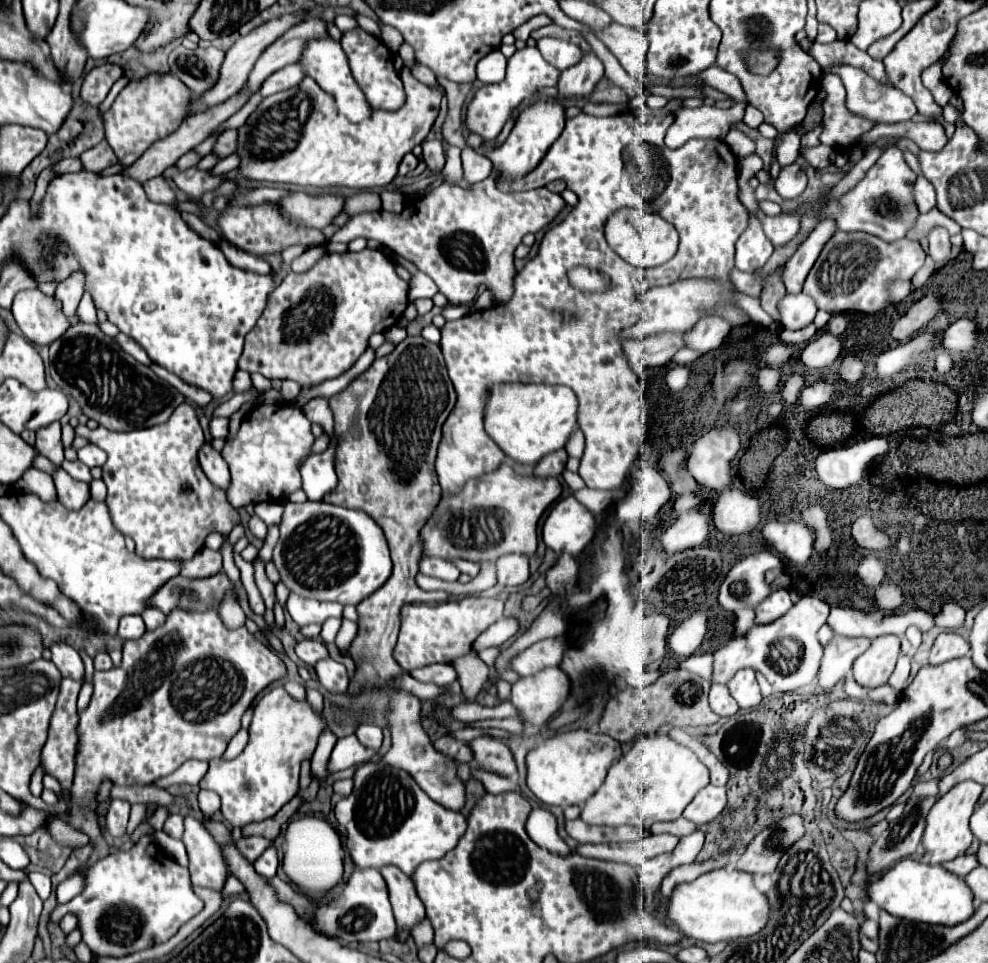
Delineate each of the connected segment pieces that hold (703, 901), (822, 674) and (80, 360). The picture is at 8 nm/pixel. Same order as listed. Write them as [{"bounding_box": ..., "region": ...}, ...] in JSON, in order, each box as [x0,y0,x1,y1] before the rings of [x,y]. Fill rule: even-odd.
[{"bounding_box":[666,869,770,943],"region":[[[714,869],[702,873],[698,879],[680,883],[674,887],[672,897],[666,903],[666,917],[686,935],[696,941],[716,943],[716,941],[732,941],[738,937],[756,935],[766,923],[770,915],[770,905],[766,895],[762,895],[752,885],[752,875],[742,873],[738,869]]]},{"bounding_box":[818,635,870,689],"region":[[[836,635],[828,645],[824,645],[824,657],[820,661],[818,685],[822,689],[832,689],[838,681],[842,681],[850,669],[854,659],[870,647],[870,639],[858,637],[840,637]]]},{"bounding_box":[50,323,184,431],"region":[[[72,323],[72,327],[50,345],[50,377],[70,393],[88,419],[110,431],[132,431],[164,423],[184,403],[184,395],[162,381],[150,367],[124,353],[120,345],[96,325]]]}]

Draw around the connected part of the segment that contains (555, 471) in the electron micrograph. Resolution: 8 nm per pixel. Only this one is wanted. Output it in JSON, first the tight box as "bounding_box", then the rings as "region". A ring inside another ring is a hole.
{"bounding_box":[534,451,566,477],"region":[[[554,451],[554,455],[546,455],[546,459],[542,459],[542,463],[536,465],[534,475],[536,477],[560,477],[564,467],[566,467],[566,451]]]}

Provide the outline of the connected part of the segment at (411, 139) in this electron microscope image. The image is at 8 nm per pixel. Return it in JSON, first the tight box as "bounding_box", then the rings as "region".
{"bounding_box":[238,67,440,189],"region":[[[403,67],[400,77],[406,93],[404,107],[398,111],[378,111],[372,109],[366,123],[342,121],[338,115],[338,103],[330,93],[318,89],[314,79],[302,79],[302,87],[290,87],[286,91],[266,97],[260,107],[248,117],[246,125],[238,129],[238,155],[242,159],[238,171],[240,177],[254,181],[276,181],[276,183],[294,183],[302,187],[352,187],[352,189],[376,189],[388,185],[398,171],[398,165],[406,153],[420,145],[428,131],[432,129],[434,119],[440,109],[440,93],[428,85],[416,81],[410,70]]]}

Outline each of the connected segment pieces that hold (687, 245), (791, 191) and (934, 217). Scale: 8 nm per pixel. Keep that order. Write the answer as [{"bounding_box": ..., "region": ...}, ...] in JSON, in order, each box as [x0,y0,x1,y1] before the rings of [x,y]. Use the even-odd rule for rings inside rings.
[{"bounding_box":[436,99,748,495],"region":[[[670,99],[668,105],[666,105],[664,109],[658,109],[658,111],[634,109],[634,111],[618,113],[618,115],[612,115],[612,117],[594,117],[594,115],[586,115],[586,113],[580,113],[580,115],[576,115],[576,117],[570,117],[570,119],[566,119],[566,127],[564,127],[562,135],[550,145],[550,151],[546,151],[546,157],[542,159],[542,163],[540,163],[530,175],[526,175],[526,179],[518,179],[518,183],[514,183],[514,189],[516,189],[516,191],[527,191],[545,187],[550,181],[554,181],[554,179],[564,179],[566,185],[568,185],[568,189],[572,189],[572,191],[578,195],[580,201],[578,201],[576,209],[570,211],[570,215],[568,215],[560,225],[556,225],[556,227],[552,227],[550,231],[546,231],[546,235],[544,235],[544,239],[542,239],[542,243],[540,243],[540,247],[538,247],[538,255],[536,255],[532,261],[528,261],[528,263],[524,265],[524,269],[516,275],[516,281],[514,281],[514,297],[512,297],[506,305],[494,307],[492,311],[488,311],[488,309],[486,309],[486,311],[474,311],[474,313],[470,313],[470,315],[464,315],[464,317],[458,319],[458,321],[448,321],[448,323],[442,327],[442,341],[446,341],[446,345],[440,345],[440,347],[442,347],[442,353],[444,353],[444,359],[446,359],[448,375],[450,375],[450,379],[452,379],[452,383],[454,383],[456,393],[458,393],[456,407],[454,407],[454,411],[450,413],[450,417],[446,419],[446,423],[444,423],[444,427],[442,427],[442,443],[438,445],[438,457],[436,457],[436,471],[438,471],[440,485],[442,485],[442,491],[444,491],[444,493],[452,495],[452,493],[456,493],[468,479],[474,479],[474,477],[480,477],[480,475],[484,475],[484,473],[490,473],[490,471],[494,471],[496,467],[502,465],[502,461],[504,461],[506,455],[504,455],[502,449],[486,435],[484,425],[482,425],[482,407],[484,407],[486,387],[492,387],[492,385],[504,383],[504,381],[510,381],[510,383],[514,383],[514,381],[516,381],[516,383],[548,383],[548,385],[566,385],[566,387],[570,387],[570,389],[576,393],[576,397],[578,397],[578,407],[580,407],[580,411],[578,411],[578,415],[580,415],[580,417],[578,417],[578,423],[580,423],[580,429],[582,429],[584,435],[586,435],[586,449],[584,449],[584,455],[582,455],[582,461],[580,461],[580,477],[584,479],[584,483],[586,483],[590,489],[616,489],[616,487],[620,487],[622,481],[626,479],[626,475],[628,475],[628,471],[630,471],[634,459],[638,457],[638,449],[640,449],[640,443],[642,443],[644,427],[642,427],[642,421],[640,421],[640,397],[630,397],[630,367],[628,367],[628,363],[626,363],[626,359],[624,359],[624,355],[622,355],[618,333],[620,333],[622,329],[634,325],[634,323],[640,319],[640,315],[644,313],[640,295],[642,295],[646,289],[650,289],[650,287],[670,285],[670,283],[674,283],[674,281],[690,279],[690,277],[712,277],[712,279],[718,277],[718,279],[728,279],[728,273],[730,273],[730,269],[734,267],[734,243],[736,243],[736,239],[742,235],[742,231],[744,231],[746,225],[748,225],[748,211],[746,211],[746,207],[744,207],[744,205],[740,203],[740,199],[738,199],[737,172],[735,171],[737,169],[738,160],[734,153],[728,149],[728,145],[726,145],[724,141],[714,141],[714,139],[690,139],[690,141],[686,141],[686,143],[684,143],[682,147],[678,147],[678,149],[668,149],[668,147],[664,145],[666,129],[674,123],[676,111],[678,111],[680,107],[682,107],[682,99]],[[632,205],[636,205],[636,207],[640,207],[640,209],[644,209],[644,211],[650,209],[650,211],[660,213],[660,215],[662,215],[666,221],[670,221],[670,223],[678,229],[678,233],[680,233],[680,249],[678,249],[678,253],[676,253],[670,261],[666,261],[664,265],[660,265],[660,267],[652,267],[652,269],[633,267],[630,263],[626,263],[622,257],[618,257],[618,255],[608,247],[608,243],[606,243],[606,239],[604,239],[604,233],[602,233],[602,231],[604,231],[606,219],[608,219],[614,211],[618,211],[618,209],[622,209],[622,207],[632,207]],[[576,265],[586,265],[586,267],[594,267],[594,269],[602,271],[604,275],[610,277],[612,289],[606,291],[606,293],[592,293],[592,295],[578,293],[578,291],[570,285],[570,281],[568,281],[568,277],[566,277],[566,271],[572,269],[572,267],[576,267]],[[556,311],[560,311],[560,313],[570,311],[570,313],[574,315],[574,319],[568,321],[568,323],[560,323],[560,319],[554,315]]]},{"bounding_box":[776,163,806,199],"region":[[[798,163],[782,167],[778,181],[776,181],[776,191],[782,199],[796,199],[804,193],[806,189],[806,173]]]},{"bounding_box":[906,209,962,241],"region":[[[932,209],[930,213],[918,215],[914,227],[906,233],[906,239],[910,239],[910,241],[920,241],[920,239],[924,239],[924,237],[928,235],[928,231],[930,231],[932,227],[936,227],[936,225],[946,227],[950,235],[956,235],[956,233],[962,231],[962,227],[960,227],[958,223],[954,223],[950,217],[946,217],[946,215],[940,213],[938,209]]]}]

